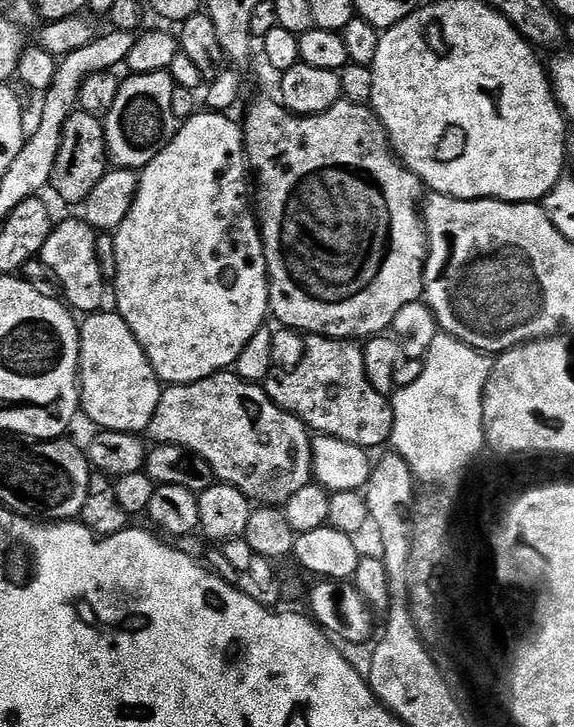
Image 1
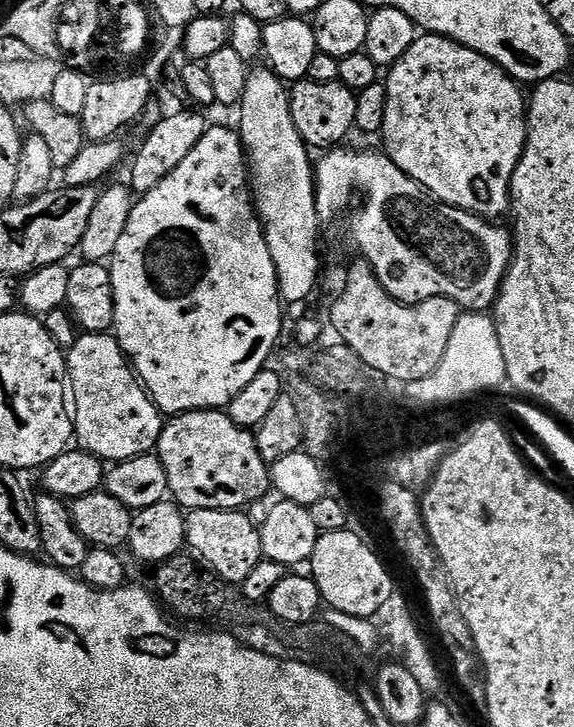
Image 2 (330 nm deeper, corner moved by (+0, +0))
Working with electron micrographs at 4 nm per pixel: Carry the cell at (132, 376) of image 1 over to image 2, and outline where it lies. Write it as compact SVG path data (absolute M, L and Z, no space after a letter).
M77 335L72 347L67 349L66 359L67 383L74 405L75 443L105 462L149 455L160 441L160 431L166 420L152 397L145 392L115 335Z

